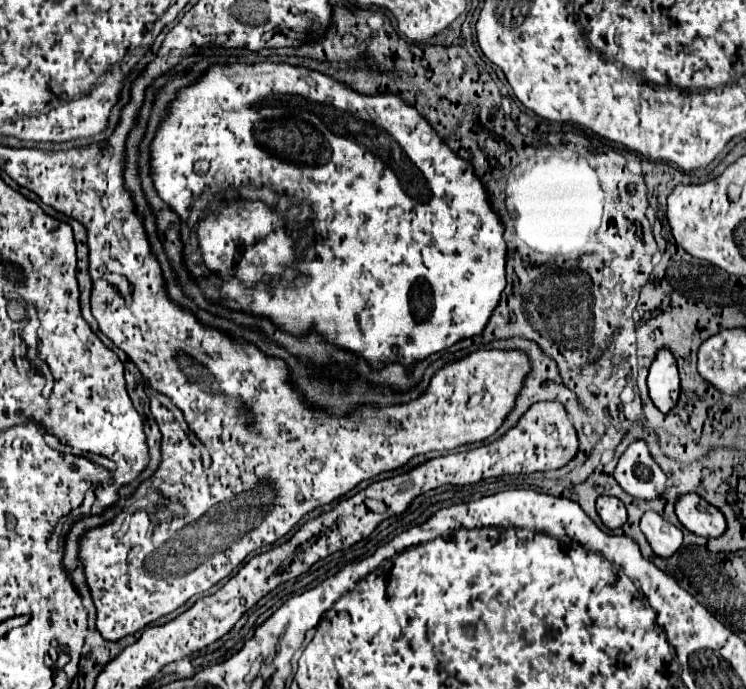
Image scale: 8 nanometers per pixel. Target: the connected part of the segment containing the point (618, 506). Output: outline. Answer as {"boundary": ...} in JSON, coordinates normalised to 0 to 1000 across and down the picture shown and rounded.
{"boundary":[[[804,720],[799,729],[799,740],[802,740],[802,749],[807,752],[810,763],[818,769],[834,766],[839,758],[839,737],[828,723]]]}

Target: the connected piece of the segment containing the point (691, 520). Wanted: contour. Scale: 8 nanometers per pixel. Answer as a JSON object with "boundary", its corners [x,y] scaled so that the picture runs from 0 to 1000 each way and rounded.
{"boundary":[[[936,717],[912,720],[906,729],[906,749],[920,769],[941,781],[965,781],[973,772],[971,746]]]}

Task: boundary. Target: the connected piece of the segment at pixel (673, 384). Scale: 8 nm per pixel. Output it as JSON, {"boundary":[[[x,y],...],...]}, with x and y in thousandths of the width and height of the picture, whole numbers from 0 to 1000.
{"boundary":[[[885,508],[879,522],[874,525],[869,543],[869,566],[877,589],[887,601],[895,601],[909,586],[912,549],[906,537],[906,522],[895,508]]]}

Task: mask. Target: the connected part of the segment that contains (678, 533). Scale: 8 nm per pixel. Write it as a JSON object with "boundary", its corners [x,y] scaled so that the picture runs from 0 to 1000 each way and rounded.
{"boundary":[[[866,743],[858,755],[858,766],[877,804],[885,810],[898,810],[914,792],[914,769],[885,752],[879,743]]]}

